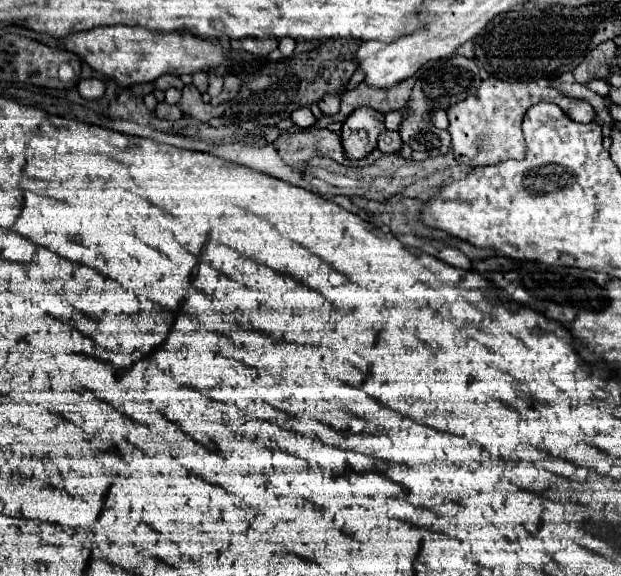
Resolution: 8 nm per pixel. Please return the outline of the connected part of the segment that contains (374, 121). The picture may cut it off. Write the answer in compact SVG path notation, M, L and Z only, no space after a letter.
M358 107L342 125L340 139L344 155L352 161L368 157L376 149L376 139L384 129L384 115L370 109Z

